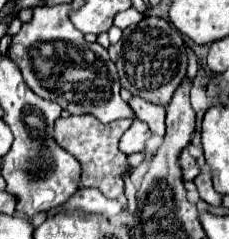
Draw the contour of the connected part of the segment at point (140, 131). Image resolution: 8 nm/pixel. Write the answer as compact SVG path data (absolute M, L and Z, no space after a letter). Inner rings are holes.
M135 119L133 125L123 133L121 137L121 145L119 149L127 155L127 153L139 153L145 151L145 141L151 137L151 131L147 127L147 123Z

